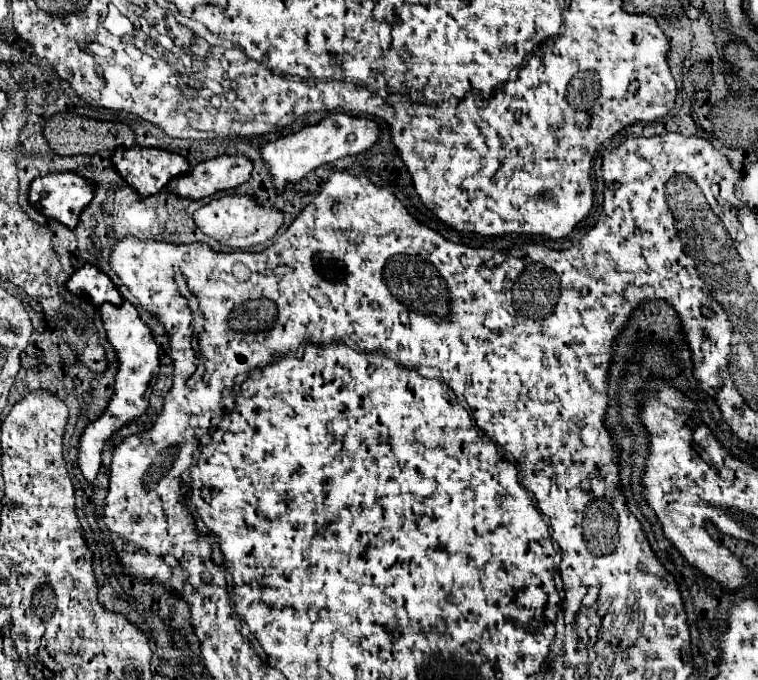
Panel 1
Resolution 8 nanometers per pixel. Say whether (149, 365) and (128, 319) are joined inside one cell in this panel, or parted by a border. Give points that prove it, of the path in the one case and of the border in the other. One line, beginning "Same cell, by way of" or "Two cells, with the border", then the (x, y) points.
Same cell, by way of (149, 356), (131, 326)

